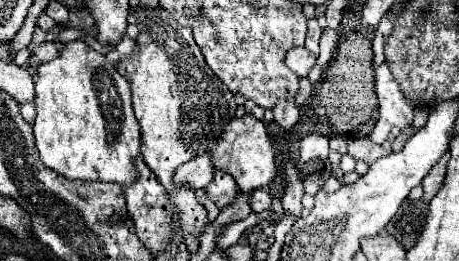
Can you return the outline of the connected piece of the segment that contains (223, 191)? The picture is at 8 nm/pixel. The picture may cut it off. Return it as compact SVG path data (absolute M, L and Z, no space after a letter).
M215 171L215 177L213 181L205 187L205 193L207 197L219 207L227 207L229 203L233 203L233 199L239 195L239 187L237 183L233 181L233 177L229 177L227 173L221 173L221 171Z

